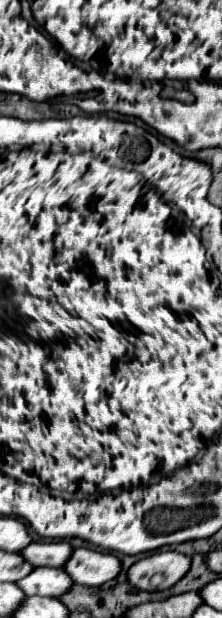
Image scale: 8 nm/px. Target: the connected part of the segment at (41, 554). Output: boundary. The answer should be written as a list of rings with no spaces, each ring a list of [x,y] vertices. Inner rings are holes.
[[[33,542],[21,554],[31,564],[63,568],[73,554],[73,546],[69,542]]]

